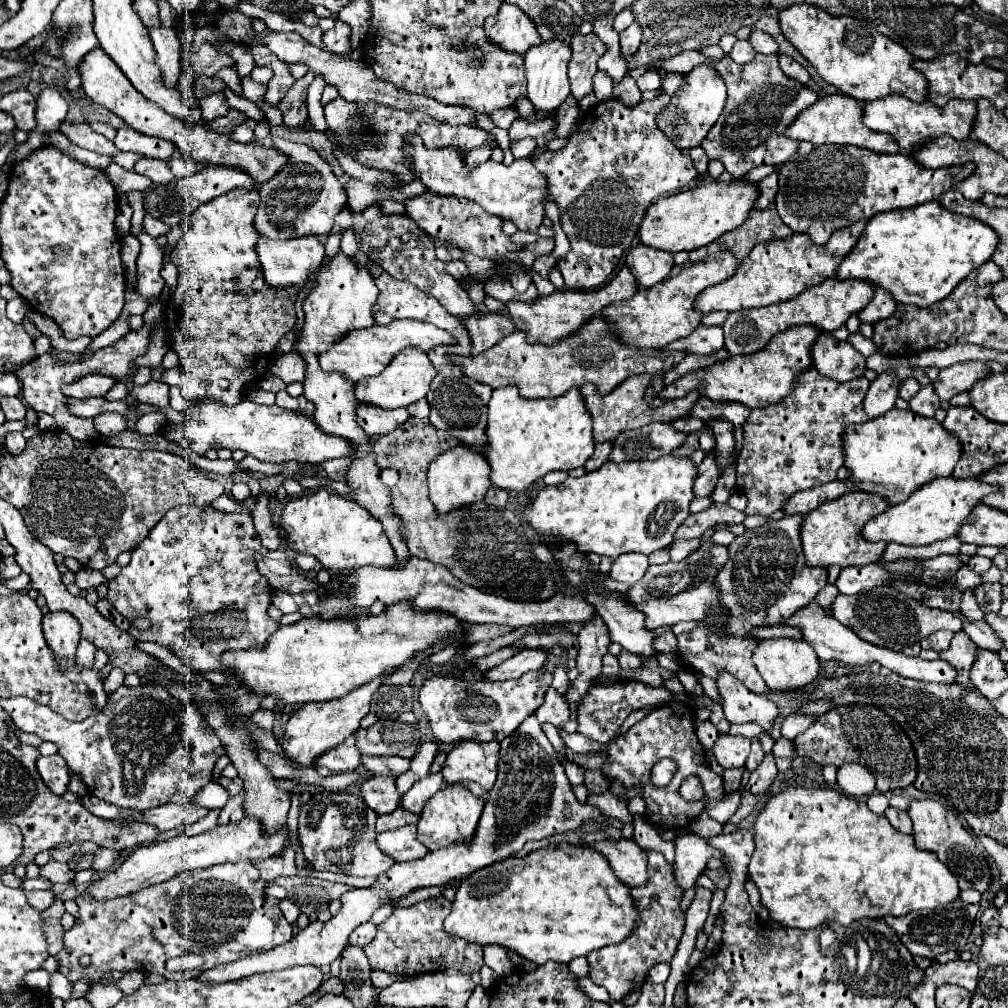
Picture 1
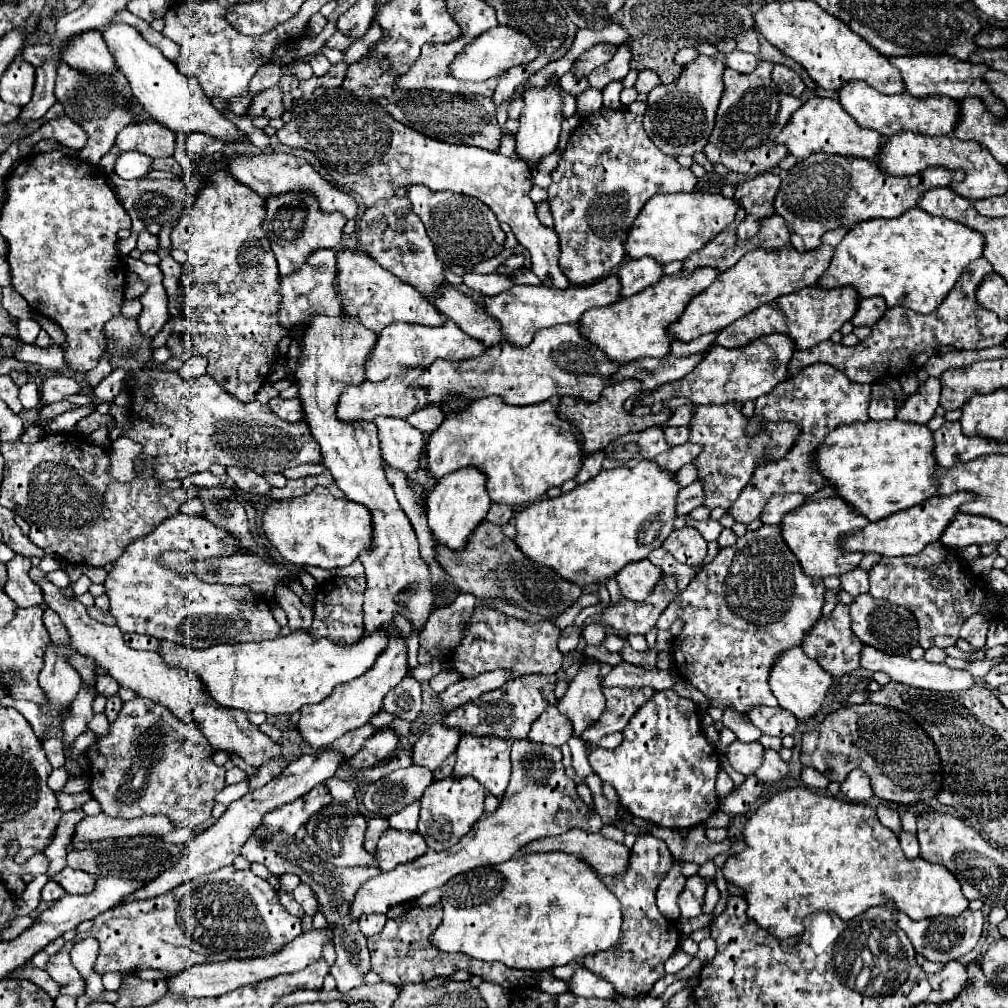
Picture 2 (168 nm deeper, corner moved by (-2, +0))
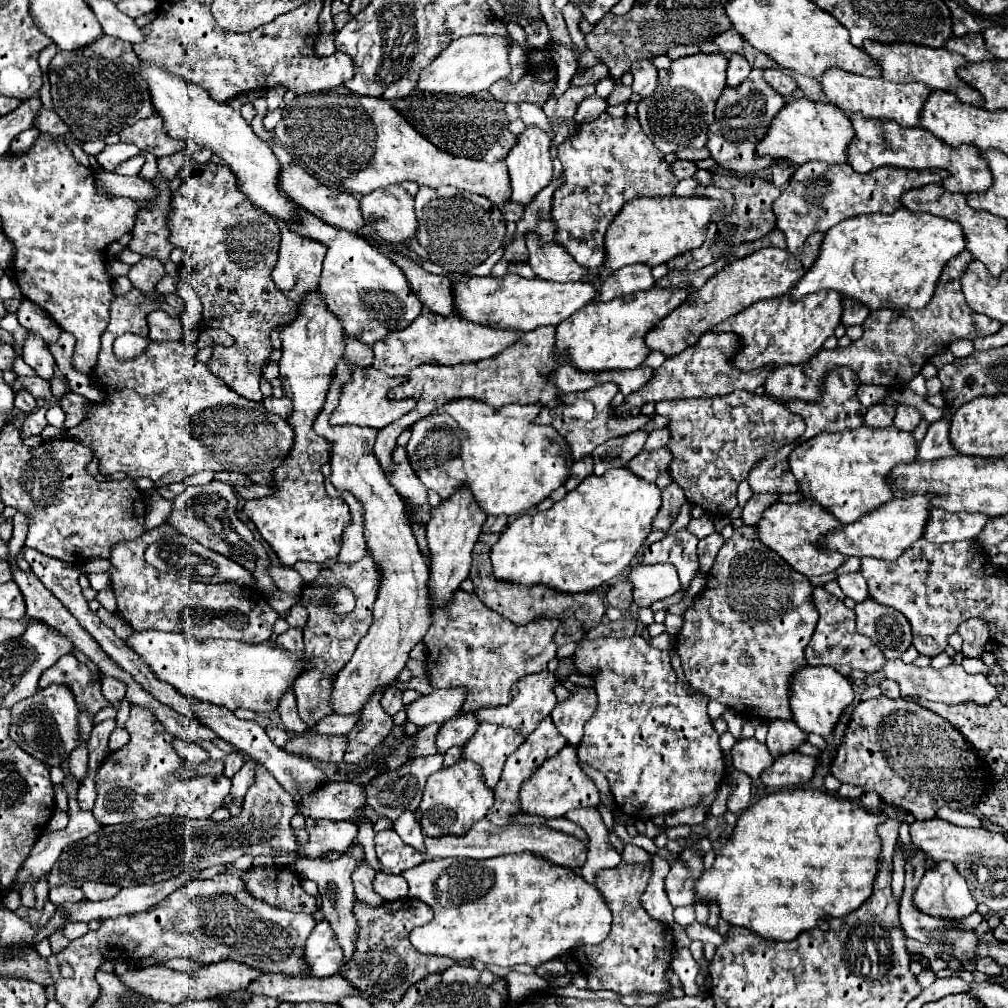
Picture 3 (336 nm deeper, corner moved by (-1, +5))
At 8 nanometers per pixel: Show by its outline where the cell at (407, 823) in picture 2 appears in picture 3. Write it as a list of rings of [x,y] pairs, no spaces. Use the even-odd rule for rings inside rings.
[[[405,811],[397,821],[395,821],[395,831],[397,835],[407,843],[411,845],[413,849],[421,851],[423,855],[427,853],[425,845],[423,845],[423,833],[421,833],[421,827],[413,815],[413,811]]]

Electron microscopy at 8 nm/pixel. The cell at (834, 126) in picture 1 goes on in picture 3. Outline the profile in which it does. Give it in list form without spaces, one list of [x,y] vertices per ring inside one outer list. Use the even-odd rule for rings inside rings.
[[[805,97],[785,103],[777,117],[771,121],[769,131],[757,145],[757,157],[771,157],[773,161],[785,159],[793,165],[805,165],[809,161],[823,161],[827,165],[845,163],[845,149],[853,139],[853,127],[847,113],[841,113],[835,105],[813,103]]]

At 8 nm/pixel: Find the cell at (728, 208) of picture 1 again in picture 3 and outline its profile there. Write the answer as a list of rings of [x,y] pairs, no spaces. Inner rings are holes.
[[[641,197],[625,203],[621,213],[617,213],[605,233],[605,267],[611,273],[633,263],[657,267],[661,263],[667,263],[675,255],[683,255],[691,249],[701,247],[705,229],[717,209],[723,209],[723,205],[707,197]]]

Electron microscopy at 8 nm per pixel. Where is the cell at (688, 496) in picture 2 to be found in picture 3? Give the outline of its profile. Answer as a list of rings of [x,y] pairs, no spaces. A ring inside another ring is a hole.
[[[675,481],[669,483],[669,485],[663,489],[661,495],[663,495],[663,503],[661,503],[661,509],[659,509],[657,517],[653,519],[653,531],[669,529],[671,523],[673,523],[673,519],[677,517],[679,507],[687,501],[683,489],[681,489]]]

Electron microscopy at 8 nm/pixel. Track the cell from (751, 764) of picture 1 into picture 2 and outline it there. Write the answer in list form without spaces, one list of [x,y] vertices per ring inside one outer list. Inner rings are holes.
[[[764,750],[764,760],[762,760],[760,768],[754,772],[754,776],[764,782],[774,782],[774,780],[784,778],[786,772],[788,772],[788,764],[780,760],[778,752]]]

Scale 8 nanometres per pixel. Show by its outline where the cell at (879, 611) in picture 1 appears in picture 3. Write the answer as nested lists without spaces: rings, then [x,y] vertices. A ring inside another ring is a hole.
[[[873,599],[857,603],[857,631],[871,637],[887,659],[899,659],[911,647],[911,625],[893,607],[877,605]]]

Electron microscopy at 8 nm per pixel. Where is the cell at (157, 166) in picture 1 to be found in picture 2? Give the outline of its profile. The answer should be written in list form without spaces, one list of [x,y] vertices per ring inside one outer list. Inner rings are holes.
[[[124,152],[120,154],[114,172],[124,180],[144,178],[152,170],[152,158],[140,152]]]

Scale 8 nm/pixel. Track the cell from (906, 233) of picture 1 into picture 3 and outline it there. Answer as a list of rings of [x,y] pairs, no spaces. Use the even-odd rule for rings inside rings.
[[[901,207],[889,215],[861,215],[861,217],[845,219],[825,233],[815,263],[793,285],[789,297],[793,301],[799,301],[805,295],[817,293],[821,289],[833,289],[843,297],[851,297],[863,303],[871,311],[923,309],[933,297],[933,289],[937,285],[937,277],[941,275],[941,269],[945,267],[949,257],[955,257],[963,249],[965,249],[965,239],[961,237],[961,229],[957,229],[953,221],[929,217],[927,213],[909,213],[907,209]]]

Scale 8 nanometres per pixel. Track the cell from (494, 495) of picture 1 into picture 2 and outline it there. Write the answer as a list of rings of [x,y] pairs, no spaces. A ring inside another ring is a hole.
[[[492,504],[490,510],[488,510],[488,516],[486,516],[490,522],[494,524],[506,524],[510,518],[512,518],[512,508],[506,506],[506,504]]]

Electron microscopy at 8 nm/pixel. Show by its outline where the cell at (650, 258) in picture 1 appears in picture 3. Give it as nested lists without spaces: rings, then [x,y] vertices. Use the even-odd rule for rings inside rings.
[[[625,265],[621,271],[611,273],[609,279],[599,289],[601,301],[611,301],[617,297],[625,297],[637,291],[647,291],[655,285],[651,275],[651,267],[647,265]]]

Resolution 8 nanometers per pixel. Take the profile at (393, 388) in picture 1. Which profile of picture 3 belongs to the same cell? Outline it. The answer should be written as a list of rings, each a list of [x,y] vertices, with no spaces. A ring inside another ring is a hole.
[[[372,367],[355,369],[351,377],[353,377],[353,379],[351,379],[349,383],[345,383],[343,389],[341,389],[339,405],[335,407],[335,411],[333,411],[333,415],[331,415],[331,425],[361,425],[361,427],[383,429],[385,425],[397,421],[401,415],[405,415],[405,413],[409,413],[409,409],[413,409],[413,401],[409,401],[409,399],[389,399],[387,393],[394,389],[389,387],[389,378],[393,377],[389,377]]]

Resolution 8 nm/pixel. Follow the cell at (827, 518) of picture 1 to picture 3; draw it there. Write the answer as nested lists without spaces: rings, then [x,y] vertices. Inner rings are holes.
[[[797,501],[797,503],[773,503],[765,513],[761,515],[757,529],[757,539],[775,551],[779,557],[783,557],[795,571],[799,571],[805,577],[811,575],[823,575],[823,573],[835,573],[835,569],[843,563],[845,557],[841,553],[825,553],[825,549],[817,549],[817,541],[823,533],[839,527],[839,521],[833,521],[825,509],[817,509],[811,501]]]

